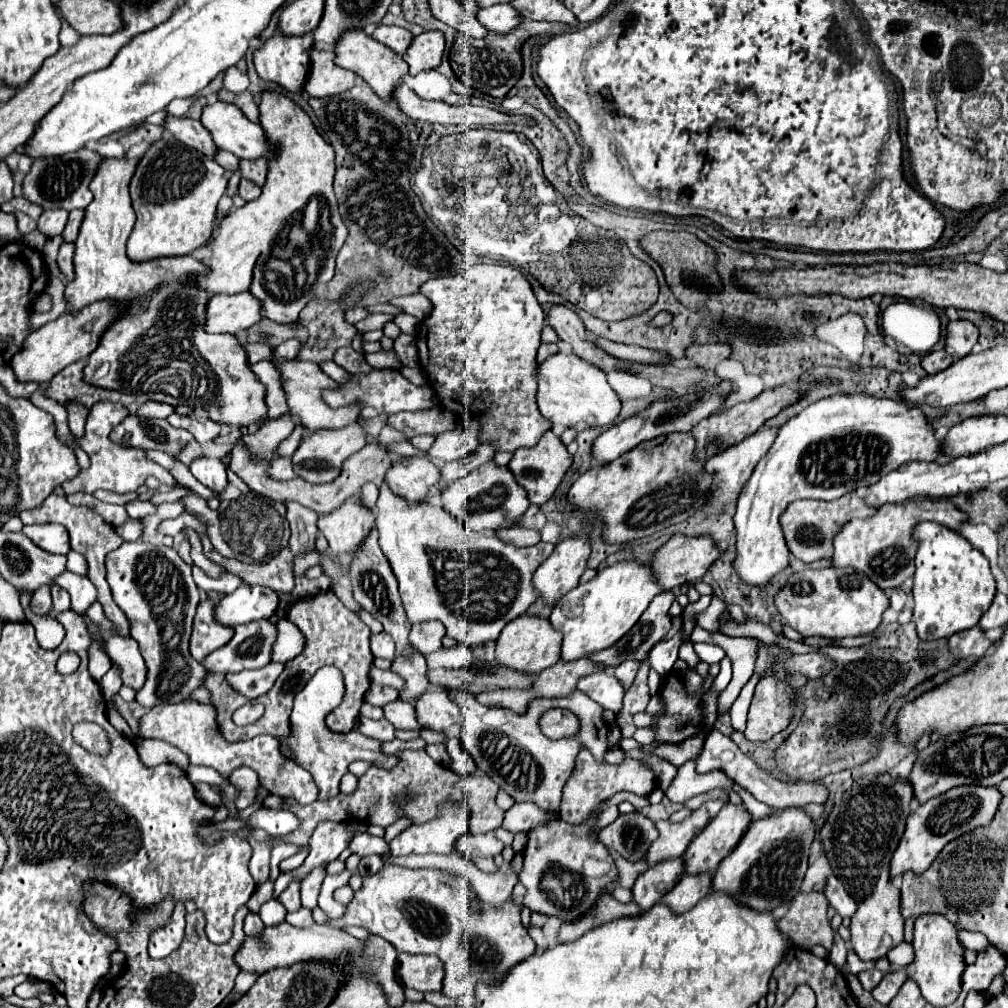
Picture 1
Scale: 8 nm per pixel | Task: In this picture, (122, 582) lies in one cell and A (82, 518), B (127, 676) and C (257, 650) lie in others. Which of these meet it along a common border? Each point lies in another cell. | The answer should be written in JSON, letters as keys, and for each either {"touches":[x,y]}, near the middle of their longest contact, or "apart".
{"A":{"touches":[111,591]},"B":{"touches":[143,661]},"C":{"touches":[203,666]}}

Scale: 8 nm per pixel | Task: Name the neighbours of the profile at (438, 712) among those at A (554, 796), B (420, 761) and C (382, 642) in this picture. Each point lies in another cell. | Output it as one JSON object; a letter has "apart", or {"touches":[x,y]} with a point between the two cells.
{"A":{"touches":[458,707]},"B":"apart","C":"apart"}

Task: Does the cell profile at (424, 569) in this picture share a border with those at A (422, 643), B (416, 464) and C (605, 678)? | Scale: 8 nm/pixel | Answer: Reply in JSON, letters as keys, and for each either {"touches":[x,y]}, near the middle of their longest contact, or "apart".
{"A":{"touches":[430,620]},"B":{"touches":[396,494]},"C":"apart"}

